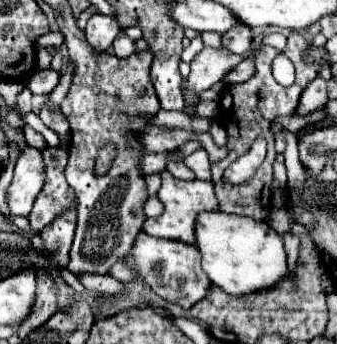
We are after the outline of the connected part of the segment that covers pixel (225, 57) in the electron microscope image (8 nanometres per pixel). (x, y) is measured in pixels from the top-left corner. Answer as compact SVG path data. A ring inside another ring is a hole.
M204 48L196 58L194 62L190 64L192 72L188 76L188 84L184 88L184 98L186 98L186 110L188 114L192 114L198 106L198 98L200 98L200 92L208 90L212 84L220 82L220 78L224 74L228 74L230 70L236 68L236 64L240 62L242 58L236 56L236 54L230 54L228 50L214 50L214 48Z

